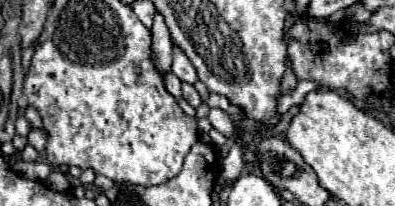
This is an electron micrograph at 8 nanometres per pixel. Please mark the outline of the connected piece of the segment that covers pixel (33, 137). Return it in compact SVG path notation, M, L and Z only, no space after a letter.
M44 129L30 131L30 133L28 133L28 143L30 143L36 151L44 151L44 147L46 147L46 139L48 139L48 135L46 135Z

